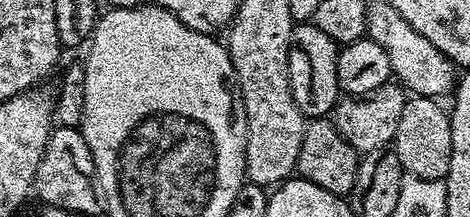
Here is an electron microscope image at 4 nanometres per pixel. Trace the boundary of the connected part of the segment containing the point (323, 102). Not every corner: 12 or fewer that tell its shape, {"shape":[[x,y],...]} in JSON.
{"shape":[[311,21],[292,28],[288,80],[309,120],[342,92],[338,45]]}

